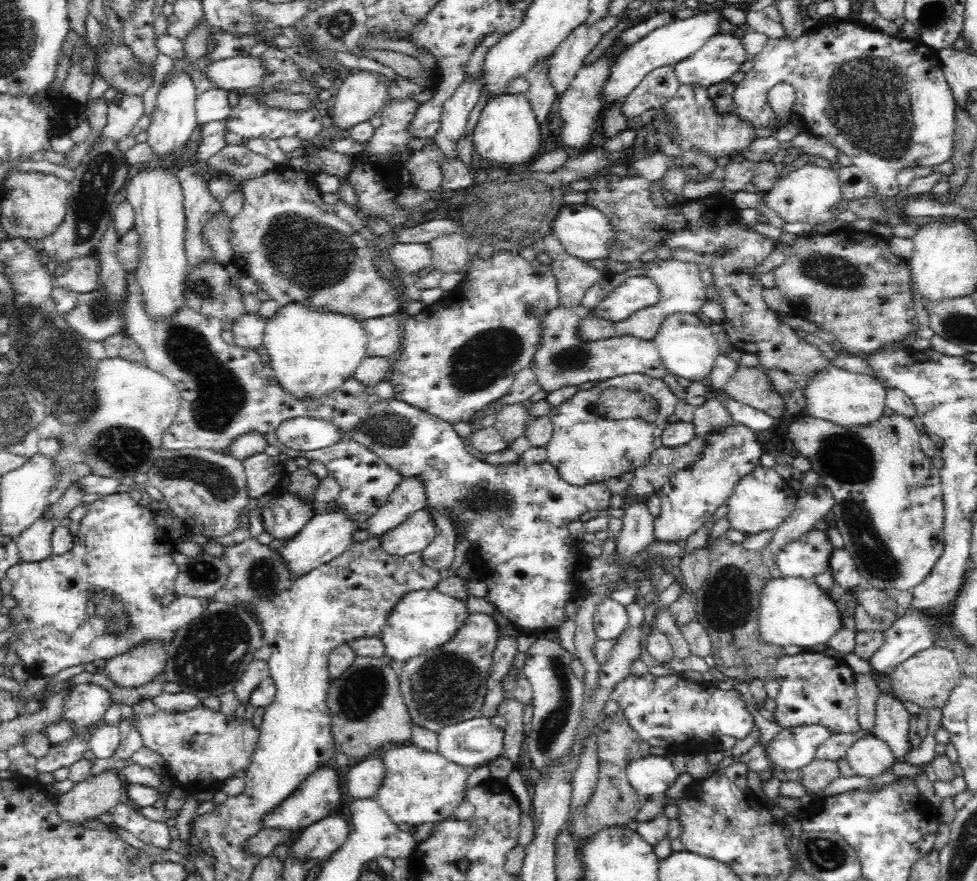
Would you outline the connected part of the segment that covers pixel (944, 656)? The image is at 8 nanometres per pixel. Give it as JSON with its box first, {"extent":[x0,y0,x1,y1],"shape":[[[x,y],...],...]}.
{"extent":[889,645,960,709],"shape":[[[933,645],[930,648],[920,650],[895,666],[889,675],[892,688],[896,694],[904,700],[917,704],[923,709],[942,709],[950,698],[950,693],[960,680],[958,673],[958,661],[947,648]]]}

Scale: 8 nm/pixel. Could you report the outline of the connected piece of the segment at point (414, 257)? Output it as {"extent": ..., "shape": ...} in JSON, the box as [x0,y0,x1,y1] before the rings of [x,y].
{"extent":[390,243,432,276],"shape":[[[421,243],[395,244],[390,252],[390,261],[396,270],[416,276],[423,268],[432,267],[432,252]]]}

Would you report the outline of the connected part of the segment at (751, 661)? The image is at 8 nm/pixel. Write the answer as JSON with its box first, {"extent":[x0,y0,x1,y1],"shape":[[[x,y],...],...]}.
{"extent":[695,533,784,685],"shape":[[[725,533],[716,538],[708,546],[710,557],[710,572],[703,585],[695,592],[697,598],[697,620],[707,630],[711,638],[712,664],[726,676],[736,681],[750,685],[753,681],[762,681],[765,685],[769,680],[775,680],[776,664],[784,655],[782,646],[777,648],[767,644],[759,637],[759,598],[762,587],[773,579],[770,571],[762,564],[758,550],[746,550],[742,542],[733,543],[726,537]]]}

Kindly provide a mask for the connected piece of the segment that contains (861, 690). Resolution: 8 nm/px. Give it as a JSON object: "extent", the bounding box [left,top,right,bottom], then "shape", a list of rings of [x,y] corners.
{"extent":[855,674,880,736],"shape":[[[855,674],[856,693],[858,698],[858,718],[860,730],[869,731],[865,736],[873,734],[873,728],[876,723],[876,702],[880,693],[876,681],[872,675]]]}

